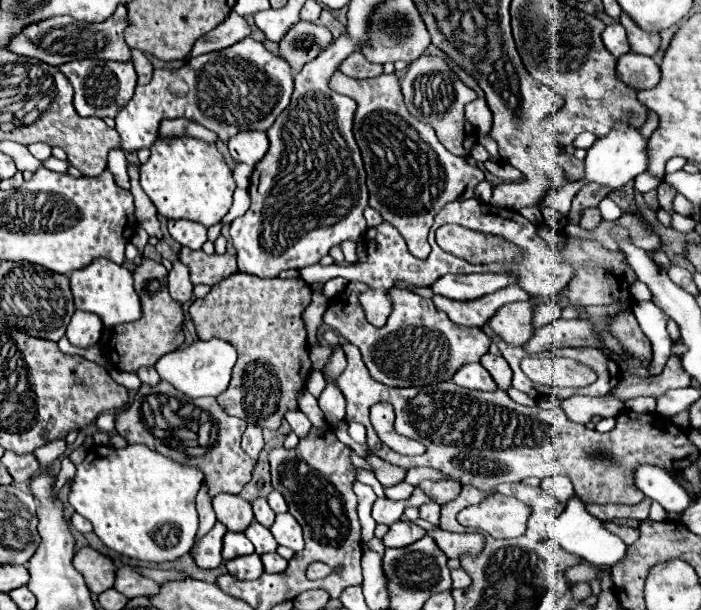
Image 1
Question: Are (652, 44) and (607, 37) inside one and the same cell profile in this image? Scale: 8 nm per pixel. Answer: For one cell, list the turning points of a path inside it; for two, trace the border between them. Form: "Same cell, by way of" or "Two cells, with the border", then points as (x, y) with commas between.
Two cells, with the border (618, 21), (624, 26), (624, 29), (626, 30), (627, 40), (630, 44), (631, 52)

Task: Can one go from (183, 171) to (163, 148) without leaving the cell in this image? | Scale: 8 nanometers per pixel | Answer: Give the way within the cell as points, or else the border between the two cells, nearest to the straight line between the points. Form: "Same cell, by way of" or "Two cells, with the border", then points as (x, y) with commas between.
Same cell, by way of (175, 160)

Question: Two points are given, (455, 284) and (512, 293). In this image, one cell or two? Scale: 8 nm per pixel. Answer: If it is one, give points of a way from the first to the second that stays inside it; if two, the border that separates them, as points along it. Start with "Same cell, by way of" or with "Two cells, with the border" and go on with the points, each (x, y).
Two cells, with the border (435, 294), (443, 295), (449, 300), (468, 302), (472, 299), (480, 298), (482, 295), (492, 294), (494, 291), (499, 291), (508, 285), (515, 284)

